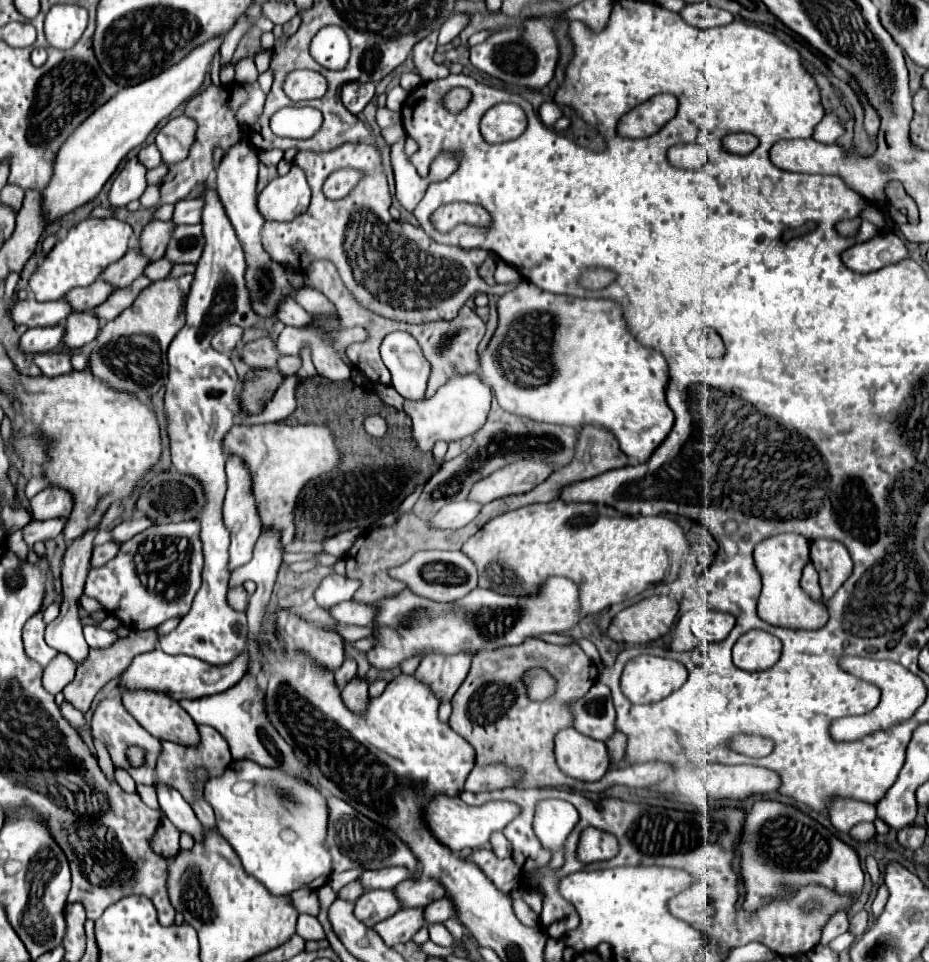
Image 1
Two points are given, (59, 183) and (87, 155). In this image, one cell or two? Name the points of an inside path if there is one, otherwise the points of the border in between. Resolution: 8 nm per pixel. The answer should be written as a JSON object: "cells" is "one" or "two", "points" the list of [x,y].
{"cells":"one","points":[[65,179]]}

